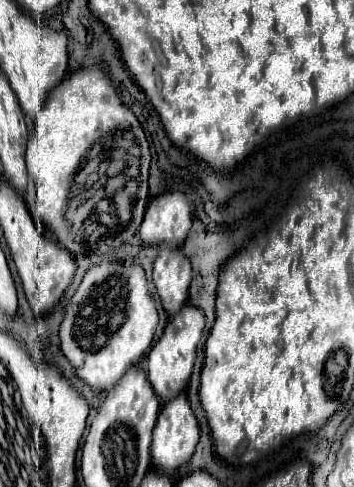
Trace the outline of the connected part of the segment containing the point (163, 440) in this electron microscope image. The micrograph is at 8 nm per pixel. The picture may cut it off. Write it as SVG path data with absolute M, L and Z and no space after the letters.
M180 393L172 401L166 401L158 413L158 421L156 421L154 437L152 437L152 449L150 449L152 463L164 471L176 471L180 465L188 463L188 459L192 457L198 445L198 437L200 437L200 427L198 427L196 415L190 407L186 393Z

